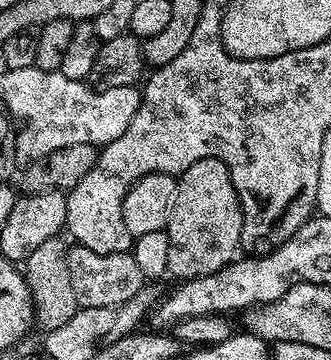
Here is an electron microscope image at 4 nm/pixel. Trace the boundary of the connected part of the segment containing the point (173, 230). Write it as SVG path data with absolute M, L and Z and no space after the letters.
M218 159L195 161L177 179L175 205L167 228L168 274L174 275L174 280L184 281L223 269L238 254L243 228L245 214L241 212L241 198L237 196L227 165Z

